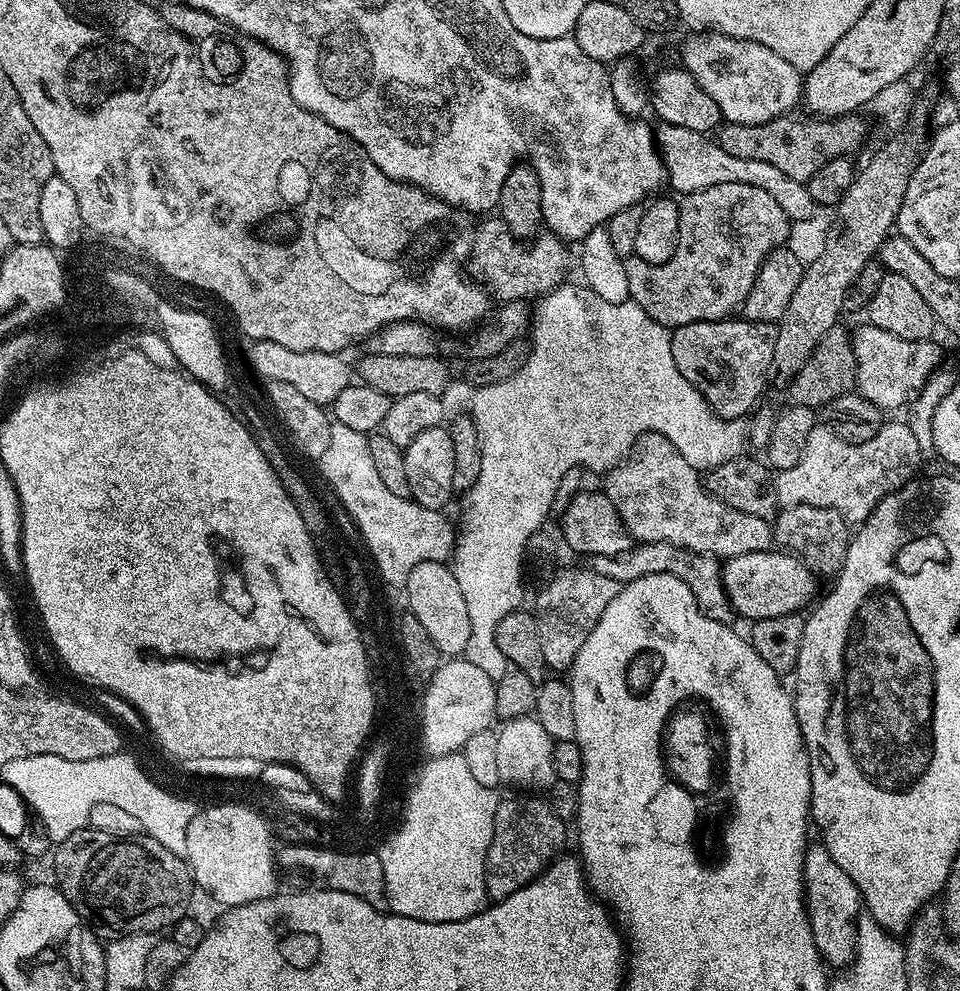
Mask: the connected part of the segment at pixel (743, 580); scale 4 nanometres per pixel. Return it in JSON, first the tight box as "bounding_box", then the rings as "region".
{"bounding_box":[722,550,817,622],"region":[[[783,550],[738,554],[727,557],[722,564],[722,583],[727,603],[738,615],[745,616],[748,622],[778,618],[782,614],[807,609],[817,599],[816,580],[817,573],[799,556]]]}

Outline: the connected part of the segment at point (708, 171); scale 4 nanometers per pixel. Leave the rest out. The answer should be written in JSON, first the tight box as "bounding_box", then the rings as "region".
{"bounding_box":[654,123,818,221],"region":[[[661,123],[659,127],[660,129],[655,129],[654,135],[660,160],[664,163],[666,180],[680,194],[706,190],[722,182],[746,182],[746,186],[758,186],[766,190],[766,194],[772,195],[774,202],[778,202],[778,206],[786,210],[789,221],[810,219],[818,208],[810,198],[807,184],[789,178],[775,166],[769,166],[766,162],[754,162],[754,158],[734,158],[734,154],[726,154],[726,150],[722,150],[722,146],[705,133],[682,130],[682,126],[670,126],[666,123]]]}

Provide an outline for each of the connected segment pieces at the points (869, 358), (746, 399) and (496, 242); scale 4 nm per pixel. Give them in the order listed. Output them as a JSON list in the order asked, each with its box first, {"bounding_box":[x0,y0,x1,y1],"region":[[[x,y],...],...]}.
[{"bounding_box":[850,322,942,412],"region":[[[867,322],[863,323],[856,332],[853,331],[850,340],[855,354],[856,388],[859,395],[867,398],[882,412],[896,410],[902,406],[907,407],[924,388],[925,382],[932,373],[941,367],[942,350],[934,341],[935,339],[932,338],[927,340],[899,338],[896,334],[882,330],[881,327],[875,327]]]},{"bounding_box":[670,318,778,420],"region":[[[743,318],[707,320],[678,326],[671,329],[671,334],[670,354],[674,354],[674,366],[678,366],[682,378],[686,378],[690,386],[694,386],[703,394],[716,415],[723,420],[739,420],[747,417],[757,407],[756,399],[763,394],[764,387],[768,384],[768,376],[770,378],[770,373],[773,371],[775,344],[778,342],[776,324],[754,322]]]},{"bounding_box":[467,218,569,301],"region":[[[484,218],[475,227],[475,236],[472,242],[472,254],[468,257],[467,267],[474,273],[475,279],[497,301],[509,300],[531,301],[560,287],[565,283],[568,272],[569,245],[559,236],[544,230],[531,242],[521,242],[509,230],[508,225],[499,218]]]}]

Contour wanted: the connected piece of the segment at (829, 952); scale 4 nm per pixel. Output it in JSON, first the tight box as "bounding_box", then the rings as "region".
{"bounding_box":[804,842,862,969],"region":[[[820,842],[813,843],[804,854],[804,899],[810,930],[814,934],[814,946],[821,960],[829,969],[847,968],[856,957],[856,921],[862,915],[860,891],[850,874],[846,874],[846,870],[830,858]]]}

